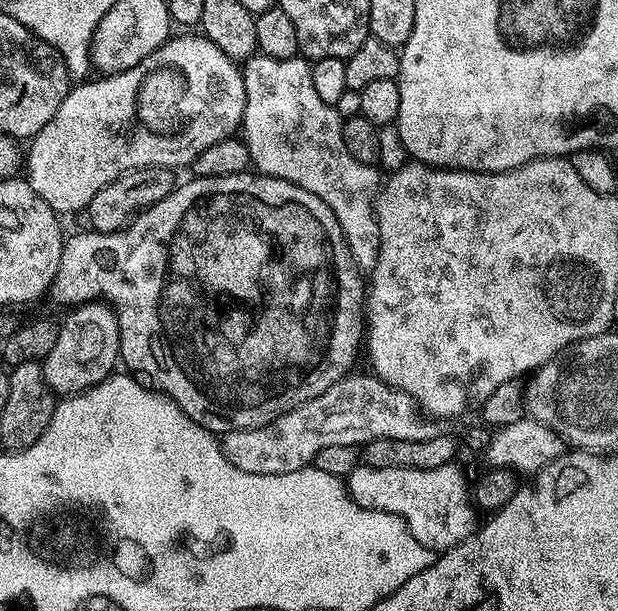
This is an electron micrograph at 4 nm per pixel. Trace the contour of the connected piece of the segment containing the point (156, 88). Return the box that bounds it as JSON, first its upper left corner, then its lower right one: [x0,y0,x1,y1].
[26,33,246,216]

